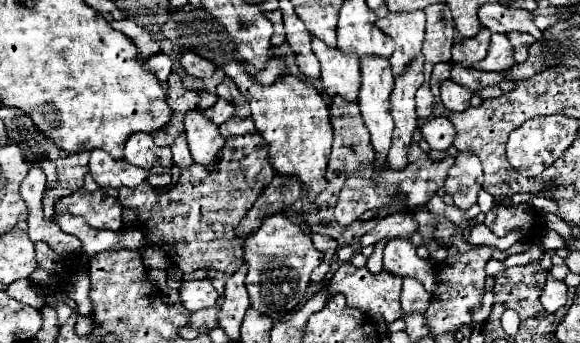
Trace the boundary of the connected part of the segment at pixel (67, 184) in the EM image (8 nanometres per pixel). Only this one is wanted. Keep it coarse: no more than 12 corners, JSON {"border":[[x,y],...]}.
{"border":[[49,153],[57,167],[57,187],[45,191],[45,217],[53,203],[83,187],[89,173],[89,153]]}

